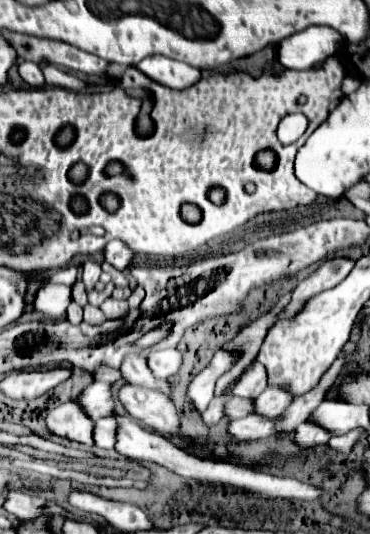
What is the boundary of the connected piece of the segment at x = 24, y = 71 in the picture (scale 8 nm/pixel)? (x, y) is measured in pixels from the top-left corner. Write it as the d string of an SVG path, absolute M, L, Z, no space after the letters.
M23 61L19 65L19 75L23 77L23 81L31 87L43 87L45 85L45 79L43 79L43 73L41 73L41 67L37 63L31 63L31 61Z

